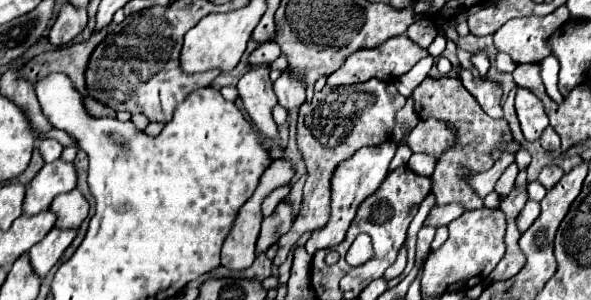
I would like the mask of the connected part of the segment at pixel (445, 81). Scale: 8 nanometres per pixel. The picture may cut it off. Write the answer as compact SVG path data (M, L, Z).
M427 77L412 93L417 115L421 119L427 117L447 120L457 128L457 144L437 162L437 170L433 172L433 194L437 196L437 204L451 204L459 202L465 210L483 208L483 200L475 194L475 190L461 178L461 170L469 168L473 172L489 170L493 166L493 152L503 152L505 146L513 144L513 134L505 118L489 118L485 110L481 110L479 102L473 94L461 84L459 78L431 78Z

